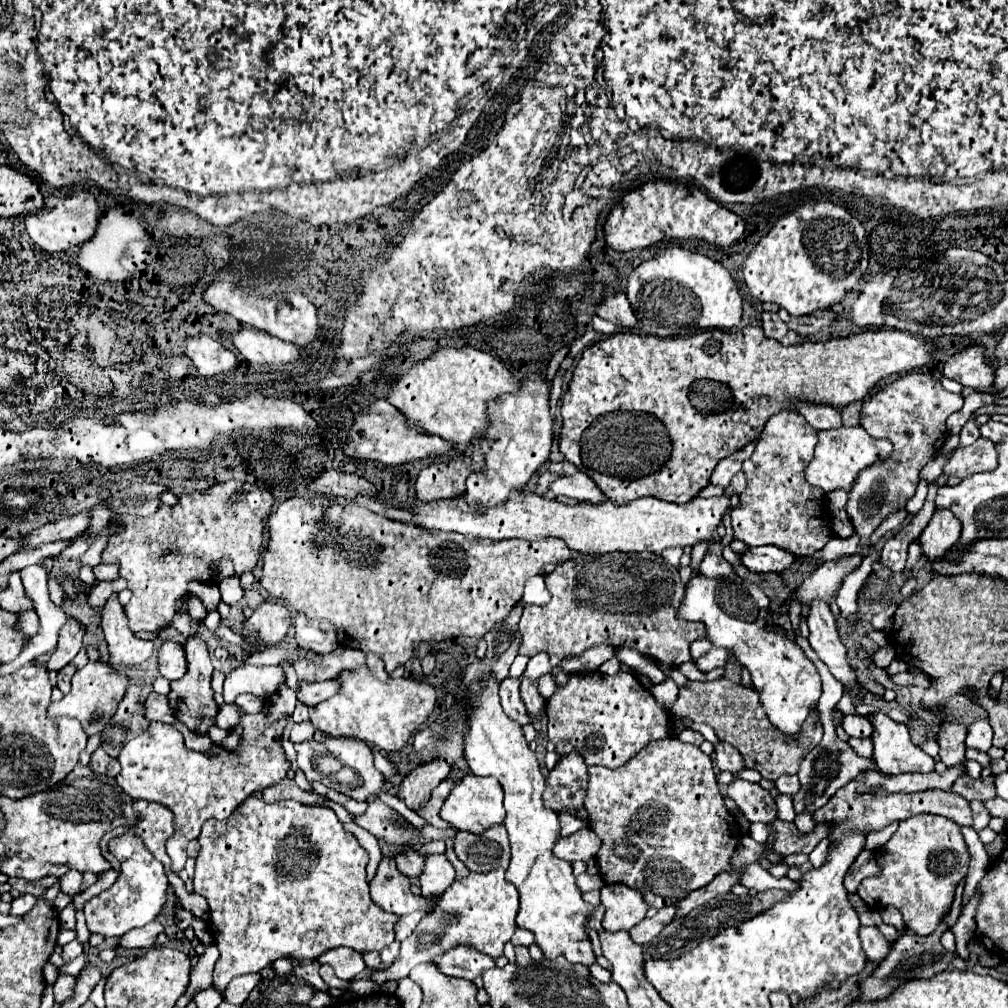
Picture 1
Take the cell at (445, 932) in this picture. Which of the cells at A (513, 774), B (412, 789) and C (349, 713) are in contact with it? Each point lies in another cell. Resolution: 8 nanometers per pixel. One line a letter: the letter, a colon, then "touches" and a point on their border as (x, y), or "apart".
A: touches (518, 896)
B: apart
C: apart

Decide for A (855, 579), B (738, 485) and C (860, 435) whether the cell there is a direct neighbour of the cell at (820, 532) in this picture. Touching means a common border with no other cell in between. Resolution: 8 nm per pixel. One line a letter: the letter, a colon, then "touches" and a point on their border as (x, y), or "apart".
A: apart
B: touches (745, 482)
C: touches (809, 463)

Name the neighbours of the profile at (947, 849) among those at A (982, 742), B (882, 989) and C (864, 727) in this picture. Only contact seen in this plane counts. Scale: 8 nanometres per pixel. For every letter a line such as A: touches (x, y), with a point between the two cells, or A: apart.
A: apart
B: touches (928, 934)
C: apart

